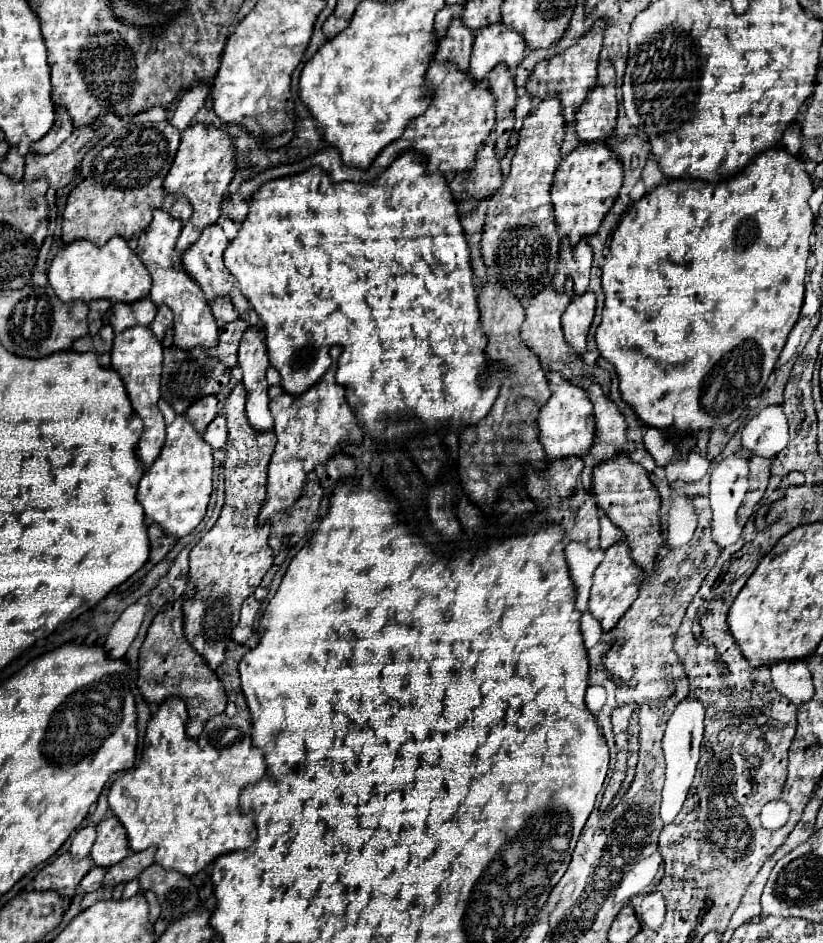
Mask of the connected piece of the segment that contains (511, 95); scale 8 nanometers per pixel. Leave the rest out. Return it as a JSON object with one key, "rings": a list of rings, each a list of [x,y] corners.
{"rings":[[[505,64],[495,66],[489,74],[487,74],[487,82],[491,92],[497,98],[497,130],[495,130],[495,148],[497,148],[497,156],[503,158],[505,150],[507,150],[507,142],[509,142],[509,132],[515,126],[515,102],[517,102],[517,92],[515,92],[515,74],[511,68],[507,68]]]}

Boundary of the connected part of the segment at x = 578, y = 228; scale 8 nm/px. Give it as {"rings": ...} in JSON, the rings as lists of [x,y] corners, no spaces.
{"rings":[[[581,142],[571,154],[561,160],[559,170],[555,172],[555,186],[551,190],[555,220],[575,246],[583,236],[595,232],[613,202],[619,196],[619,188],[623,184],[623,164],[615,158],[615,152],[605,142]]]}

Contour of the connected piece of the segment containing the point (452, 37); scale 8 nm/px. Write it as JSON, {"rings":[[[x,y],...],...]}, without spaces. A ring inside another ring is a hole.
{"rings":[[[455,18],[439,42],[435,62],[457,62],[461,70],[467,70],[473,42],[475,42],[475,32],[467,30],[461,18]]]}

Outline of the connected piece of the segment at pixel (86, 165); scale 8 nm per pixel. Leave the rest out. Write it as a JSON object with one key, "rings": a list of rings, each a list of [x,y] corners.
{"rings":[[[167,120],[159,124],[131,124],[111,130],[99,140],[97,146],[85,154],[79,170],[79,184],[67,198],[67,208],[63,212],[63,242],[69,244],[87,238],[103,246],[113,236],[129,240],[135,232],[141,232],[151,222],[153,210],[165,204],[167,192],[163,190],[163,180],[179,148],[179,140],[179,130]]]}

